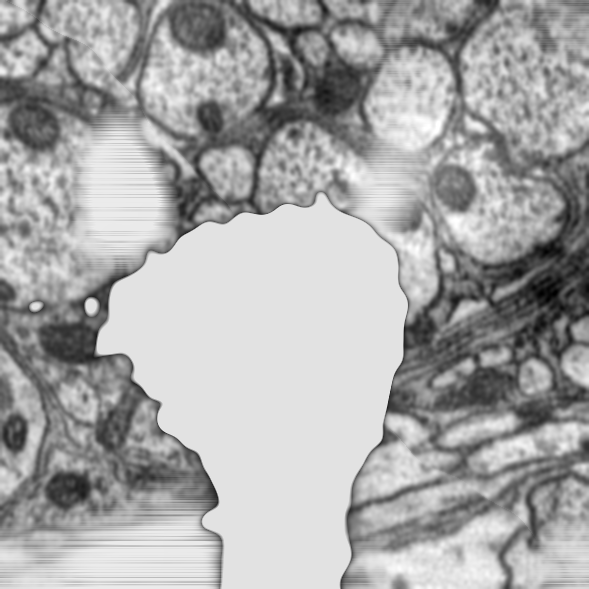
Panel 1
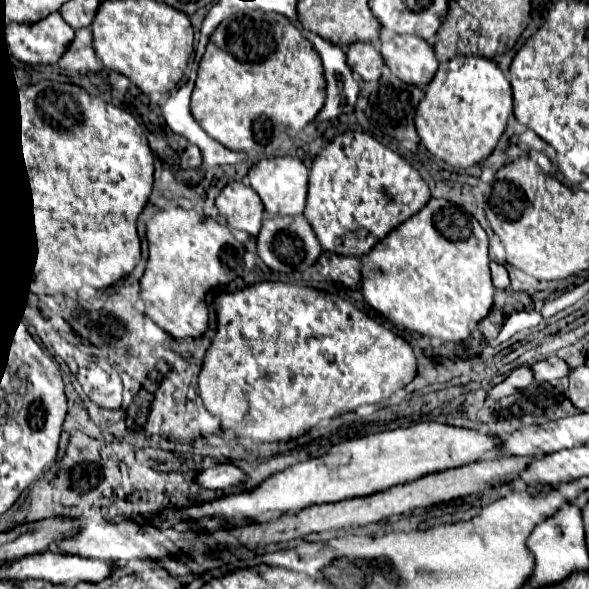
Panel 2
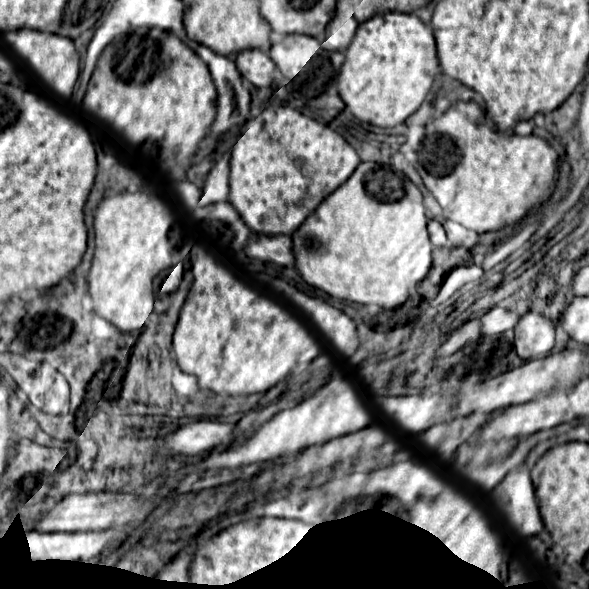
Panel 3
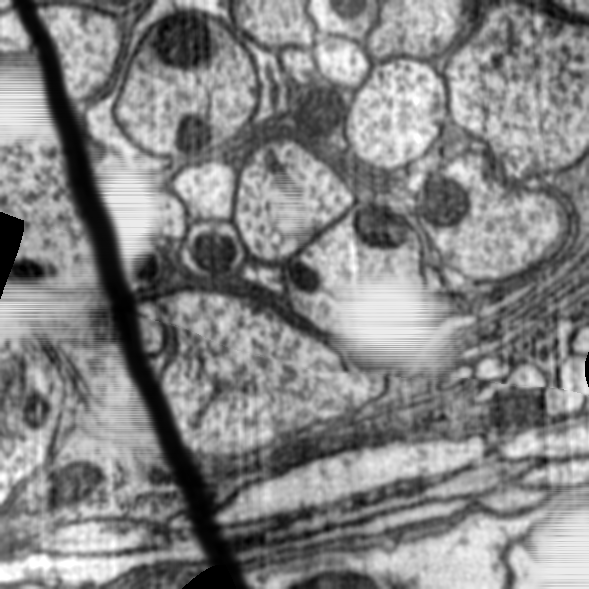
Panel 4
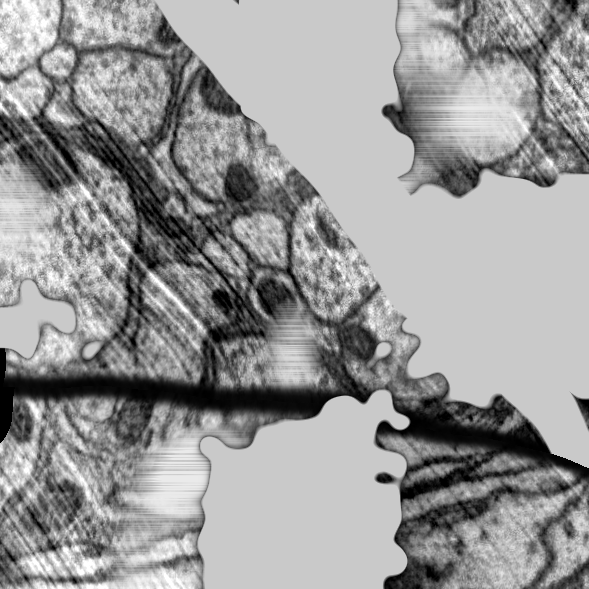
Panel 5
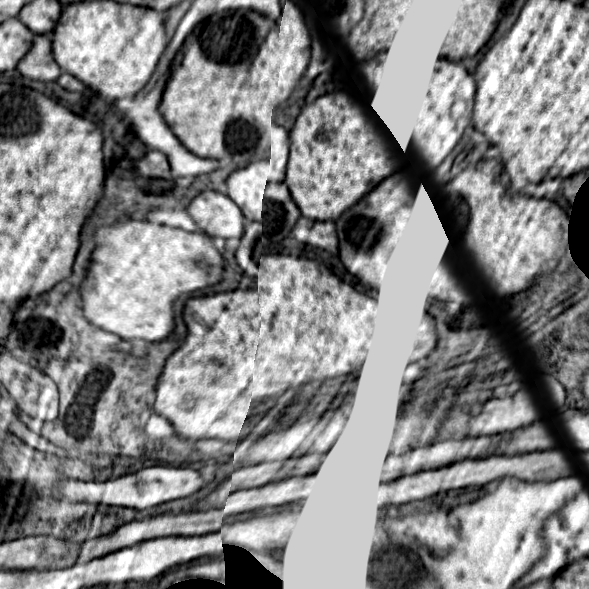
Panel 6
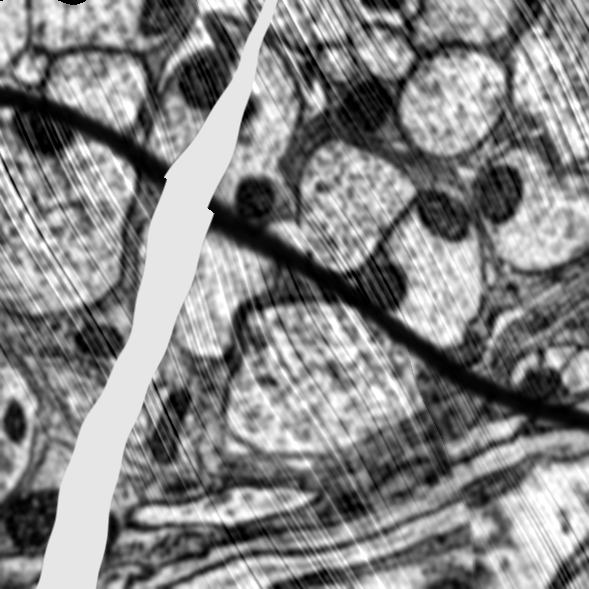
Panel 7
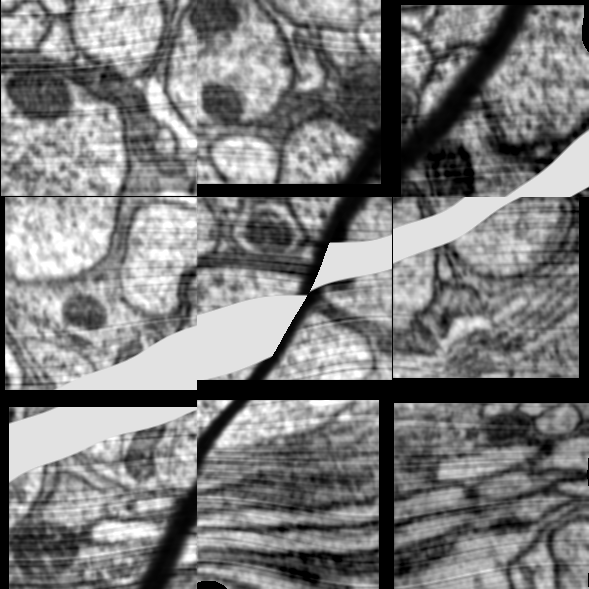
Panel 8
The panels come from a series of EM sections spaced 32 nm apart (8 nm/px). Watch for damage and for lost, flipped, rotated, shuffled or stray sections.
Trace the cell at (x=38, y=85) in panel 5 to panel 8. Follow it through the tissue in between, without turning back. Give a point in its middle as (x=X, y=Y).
(x=22, y=30)

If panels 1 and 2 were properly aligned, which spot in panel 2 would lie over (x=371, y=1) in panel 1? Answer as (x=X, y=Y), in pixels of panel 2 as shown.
(x=422, y=13)

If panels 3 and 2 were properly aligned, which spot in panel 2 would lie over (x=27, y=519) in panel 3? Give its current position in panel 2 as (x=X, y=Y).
(x=44, y=538)

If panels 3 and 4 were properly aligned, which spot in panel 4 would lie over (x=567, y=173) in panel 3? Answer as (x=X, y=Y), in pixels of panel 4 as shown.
(x=572, y=232)

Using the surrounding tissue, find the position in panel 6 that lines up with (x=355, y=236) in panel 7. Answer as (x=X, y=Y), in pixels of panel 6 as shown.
(x=340, y=186)

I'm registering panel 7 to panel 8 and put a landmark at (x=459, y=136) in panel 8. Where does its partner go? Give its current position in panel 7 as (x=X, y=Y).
(x=515, y=162)

